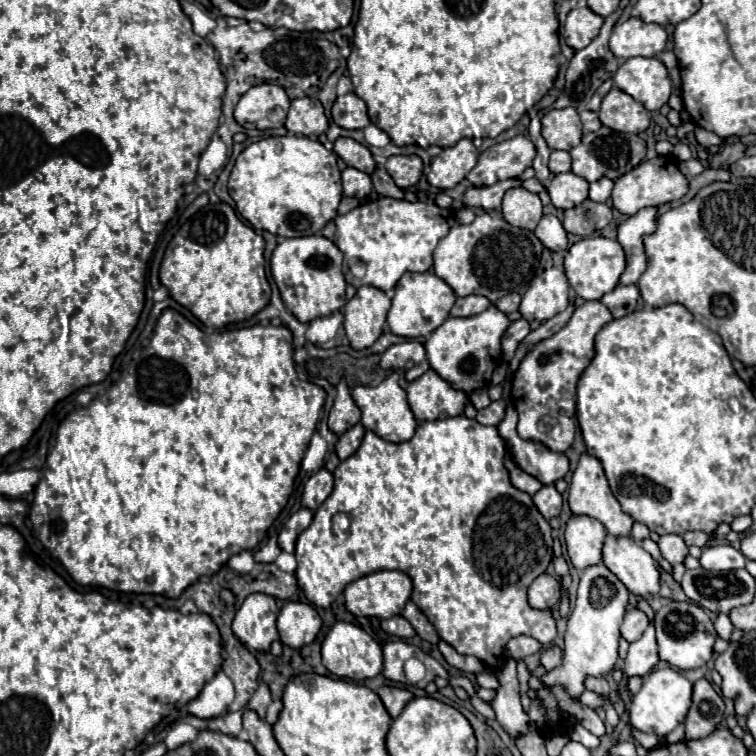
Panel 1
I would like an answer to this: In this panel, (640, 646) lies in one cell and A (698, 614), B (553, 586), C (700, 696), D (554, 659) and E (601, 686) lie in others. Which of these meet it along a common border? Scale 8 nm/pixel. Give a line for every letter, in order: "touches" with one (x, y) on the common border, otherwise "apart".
A: touches (656, 639)
B: apart
C: apart
D: apart
E: apart

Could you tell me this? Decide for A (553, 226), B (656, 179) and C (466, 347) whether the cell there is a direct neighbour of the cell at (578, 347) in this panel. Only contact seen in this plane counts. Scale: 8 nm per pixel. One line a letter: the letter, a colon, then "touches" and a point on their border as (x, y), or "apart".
A: apart
B: apart
C: apart

